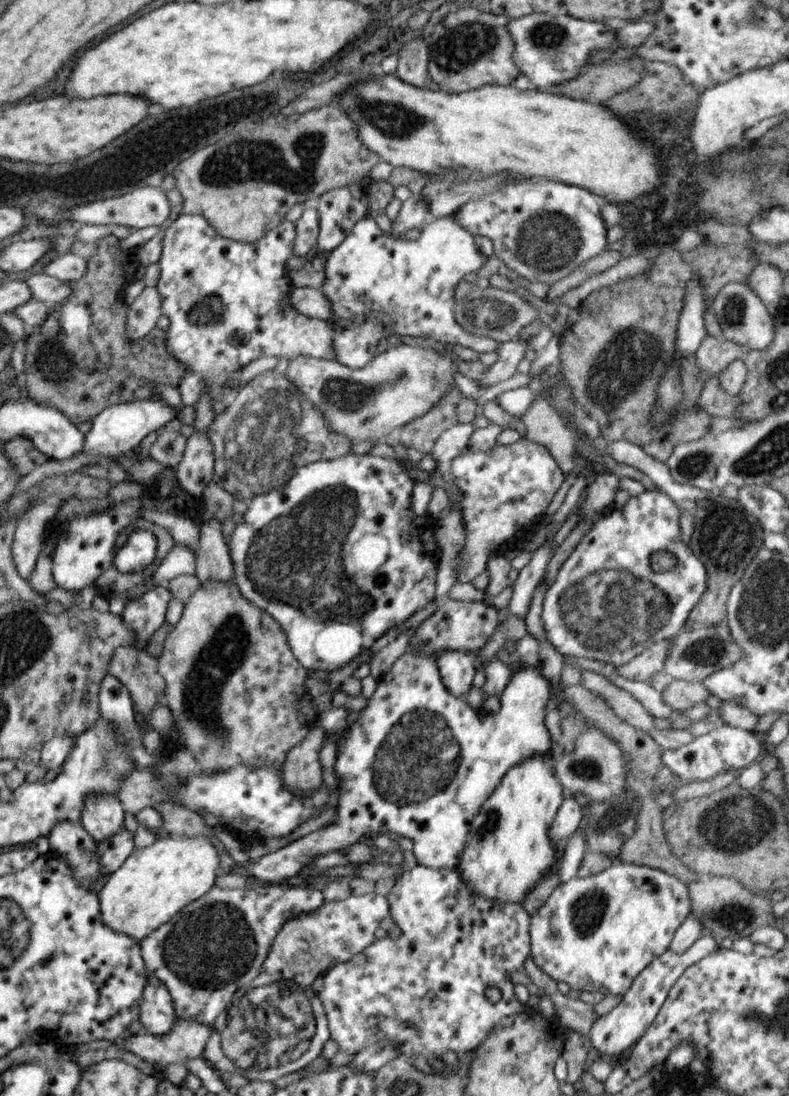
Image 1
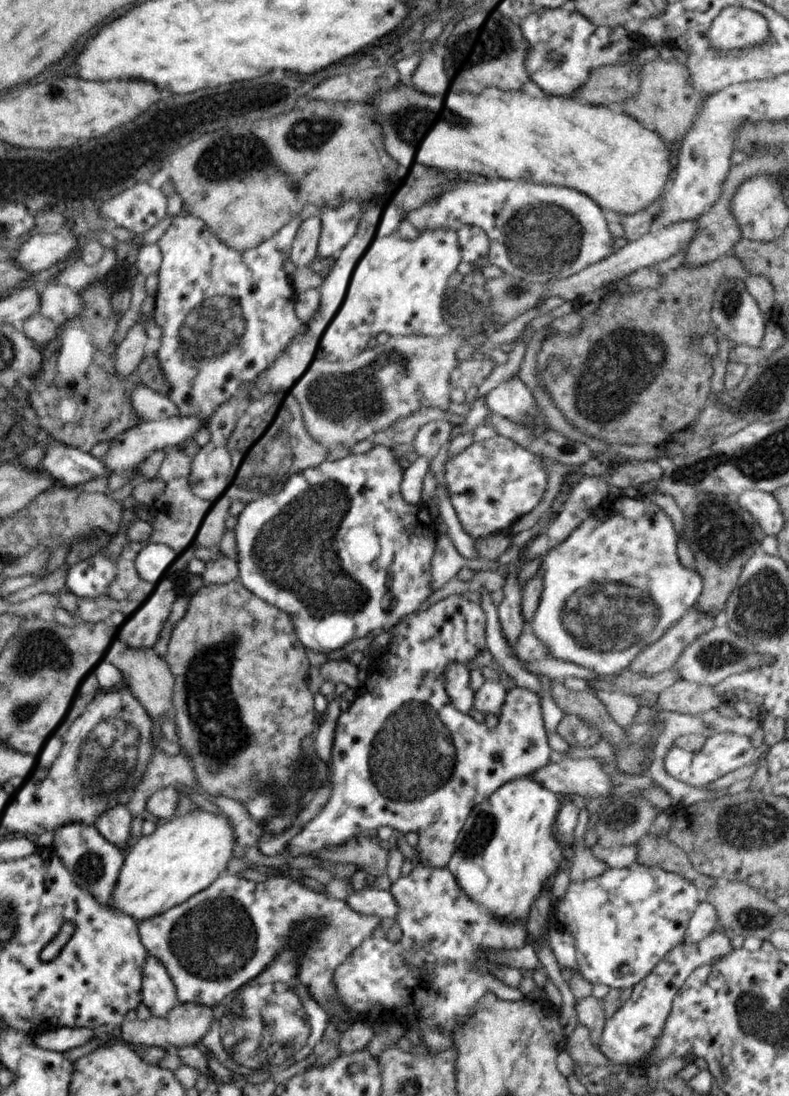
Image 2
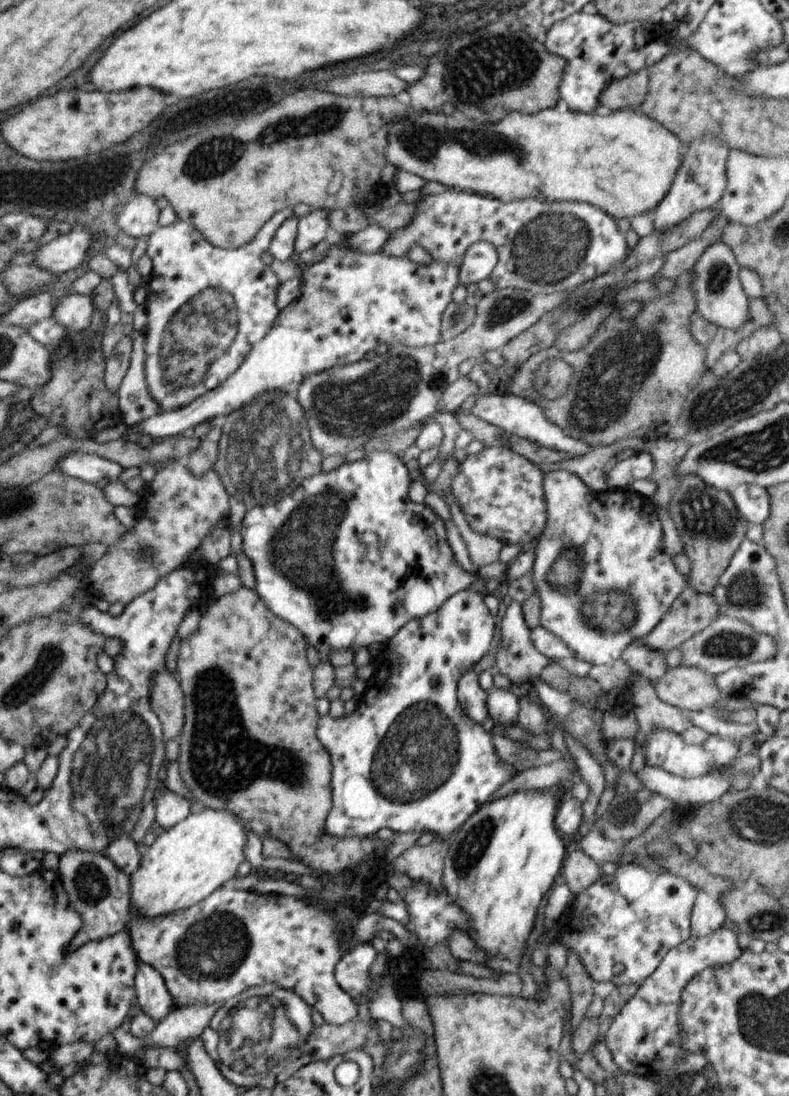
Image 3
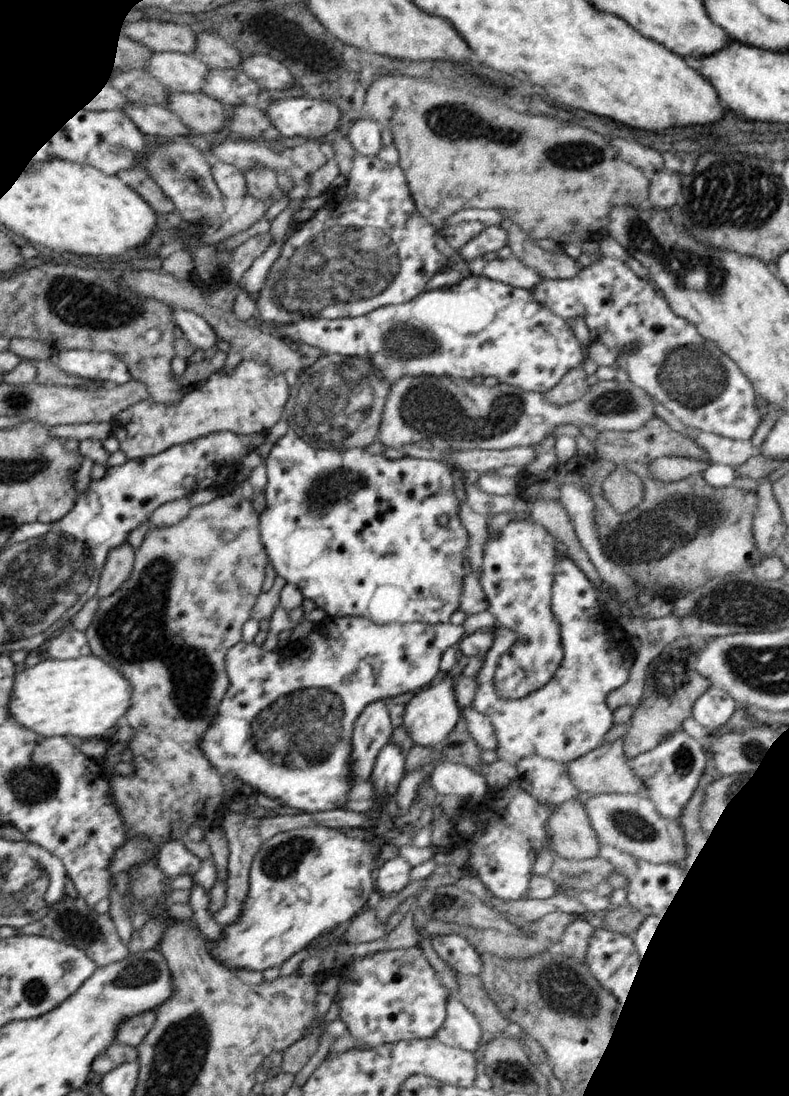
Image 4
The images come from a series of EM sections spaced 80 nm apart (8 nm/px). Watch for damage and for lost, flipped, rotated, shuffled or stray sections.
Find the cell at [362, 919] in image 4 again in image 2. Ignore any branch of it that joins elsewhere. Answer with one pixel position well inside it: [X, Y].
[583, 866]

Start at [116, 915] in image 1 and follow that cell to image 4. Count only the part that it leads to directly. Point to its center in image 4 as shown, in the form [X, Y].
[84, 697]

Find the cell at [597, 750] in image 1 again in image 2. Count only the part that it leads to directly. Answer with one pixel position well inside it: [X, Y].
[588, 778]

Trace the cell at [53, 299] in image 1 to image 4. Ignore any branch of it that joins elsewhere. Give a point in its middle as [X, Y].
[262, 183]

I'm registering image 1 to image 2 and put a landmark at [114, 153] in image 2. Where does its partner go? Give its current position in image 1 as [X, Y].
[118, 163]

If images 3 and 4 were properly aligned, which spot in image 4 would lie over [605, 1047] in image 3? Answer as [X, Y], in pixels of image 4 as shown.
[302, 1084]

